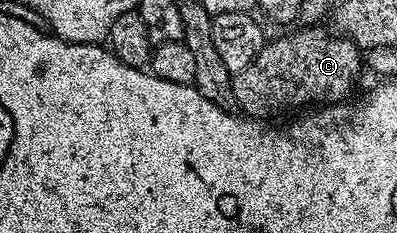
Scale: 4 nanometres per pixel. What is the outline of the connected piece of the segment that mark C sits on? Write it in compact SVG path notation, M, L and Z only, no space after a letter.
M305 28L302 34L297 34L294 38L270 37L259 52L259 56L255 56L255 60L251 60L251 64L247 64L243 72L232 75L233 102L241 105L240 109L246 115L257 120L265 120L270 117L269 110L293 110L296 106L313 108L318 104L343 102L350 97L349 93L357 82L357 73L363 70L362 51L344 36L338 36L336 33L324 34L317 29L321 28Z

